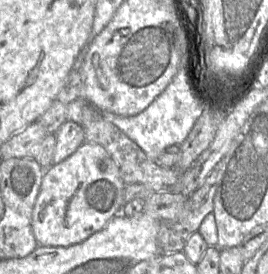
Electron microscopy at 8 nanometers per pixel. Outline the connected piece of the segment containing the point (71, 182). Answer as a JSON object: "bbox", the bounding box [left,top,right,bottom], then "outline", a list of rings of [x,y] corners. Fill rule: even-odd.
{"bbox":[31,141,125,247],"outline":[[[85,141],[68,158],[44,170],[31,221],[38,245],[67,247],[100,231],[125,204],[125,185],[109,153],[101,145]]]}

